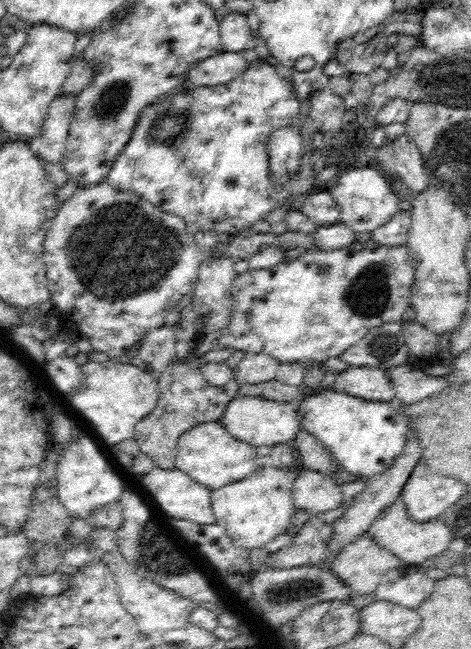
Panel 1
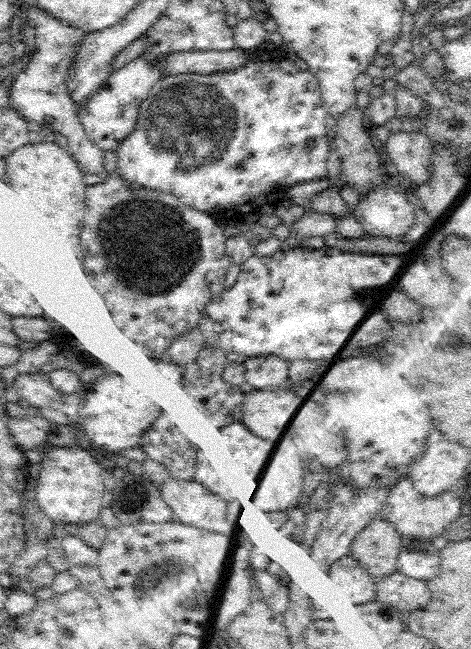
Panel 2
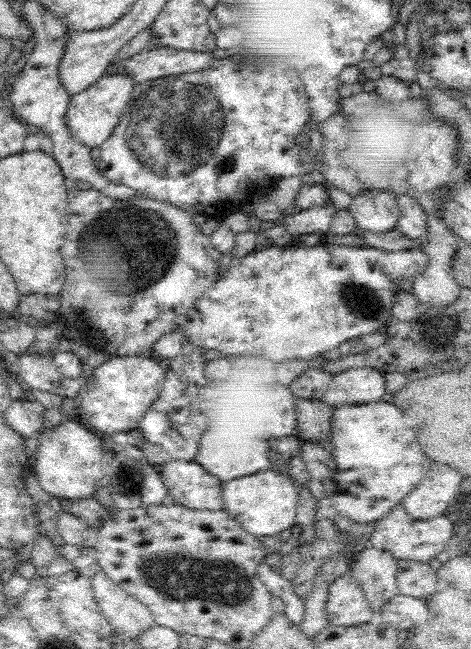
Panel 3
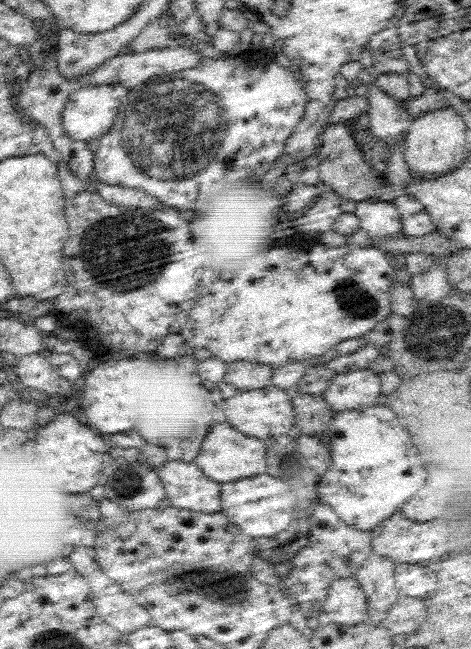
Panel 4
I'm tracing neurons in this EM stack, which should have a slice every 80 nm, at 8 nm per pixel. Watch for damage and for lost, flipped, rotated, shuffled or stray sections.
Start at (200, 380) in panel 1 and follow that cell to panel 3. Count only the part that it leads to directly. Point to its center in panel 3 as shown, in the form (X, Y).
(189, 404)

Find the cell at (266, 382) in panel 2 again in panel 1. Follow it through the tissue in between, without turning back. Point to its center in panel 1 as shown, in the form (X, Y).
(254, 370)

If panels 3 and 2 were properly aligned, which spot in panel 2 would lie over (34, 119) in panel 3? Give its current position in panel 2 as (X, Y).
(43, 117)

